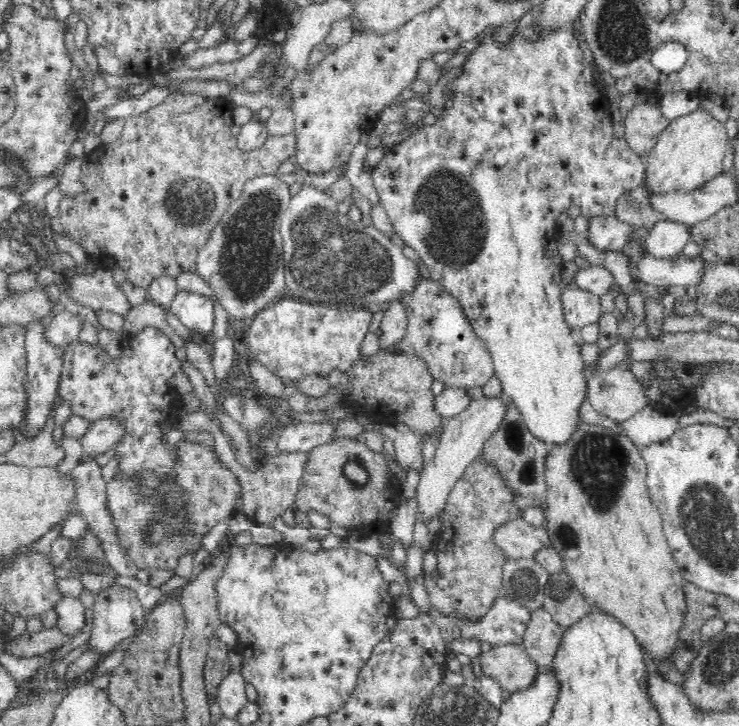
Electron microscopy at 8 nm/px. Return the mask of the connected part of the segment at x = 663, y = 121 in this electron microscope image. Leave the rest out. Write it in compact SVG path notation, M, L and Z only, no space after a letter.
M639 103L624 114L624 136L627 145L639 156L645 157L656 144L662 129L670 122L660 110L658 104Z

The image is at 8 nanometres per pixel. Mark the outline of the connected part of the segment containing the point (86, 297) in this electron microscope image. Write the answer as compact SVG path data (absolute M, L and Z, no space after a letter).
M96 268L93 274L71 274L71 276L73 277L66 282L69 288L65 292L73 301L92 308L97 313L99 310L108 310L122 316L128 314L131 309L130 305L128 305L126 297L118 290L118 284L116 284L111 270Z

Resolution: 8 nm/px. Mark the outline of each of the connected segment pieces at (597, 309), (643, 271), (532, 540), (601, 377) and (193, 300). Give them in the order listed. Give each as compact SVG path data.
M574 286L564 288L561 302L566 323L572 332L599 322L602 315L600 298L600 295Z
M626 253L628 257L627 266L630 267L630 275L634 283L652 284L658 287L670 287L674 285L682 285L684 287L696 286L702 278L702 266L704 260L701 256L694 259L688 258L684 255L675 259L654 258L648 253L642 254L640 258L633 258Z
M521 519L500 524L493 532L492 541L508 559L533 558L536 550L551 544L547 530Z
M630 360L620 362L616 368L588 376L586 396L600 414L616 422L633 417L634 413L647 406L642 388L636 383L636 377L628 373Z
M178 289L167 310L178 319L180 324L195 333L204 335L214 326L212 302L193 291Z

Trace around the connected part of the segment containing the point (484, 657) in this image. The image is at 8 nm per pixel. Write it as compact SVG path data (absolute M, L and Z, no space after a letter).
M499 645L479 654L482 674L497 681L506 694L526 690L538 676L538 665L521 645Z

